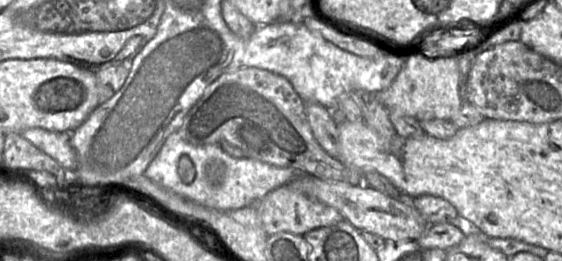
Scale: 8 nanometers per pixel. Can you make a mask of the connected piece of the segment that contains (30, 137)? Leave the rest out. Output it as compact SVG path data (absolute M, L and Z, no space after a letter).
M30 128L20 135L33 146L57 161L64 169L74 171L77 166L75 151L69 133L58 133L42 128Z

